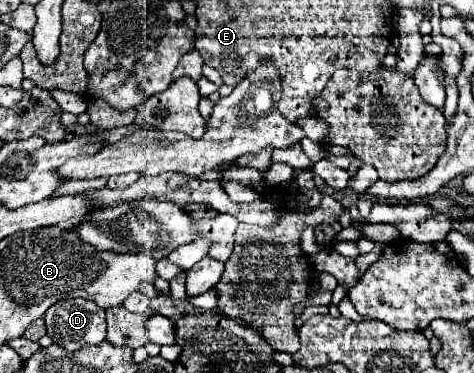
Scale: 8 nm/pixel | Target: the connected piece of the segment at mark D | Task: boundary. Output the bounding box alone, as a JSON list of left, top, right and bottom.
[45,299,105,351]

